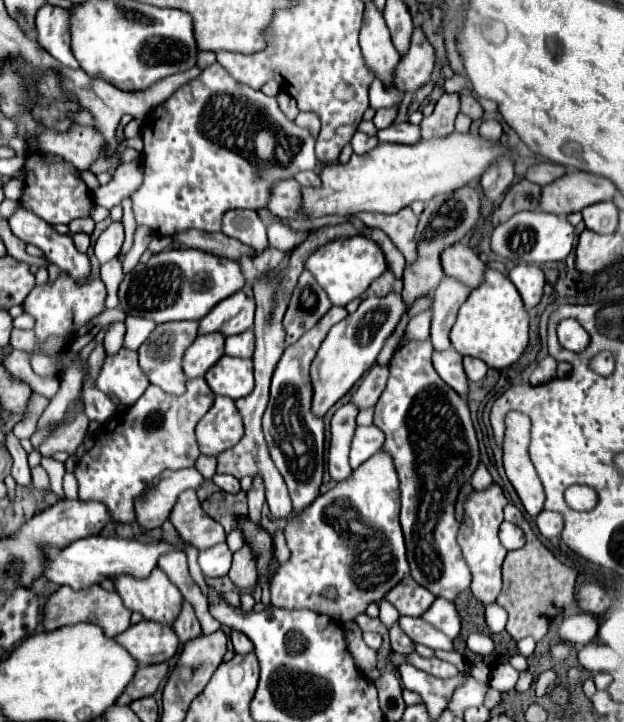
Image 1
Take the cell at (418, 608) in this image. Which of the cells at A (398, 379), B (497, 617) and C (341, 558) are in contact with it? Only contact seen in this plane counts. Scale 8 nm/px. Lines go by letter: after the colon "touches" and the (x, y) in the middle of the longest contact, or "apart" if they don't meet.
A: touches (423, 586)
B: apart
C: touches (396, 585)

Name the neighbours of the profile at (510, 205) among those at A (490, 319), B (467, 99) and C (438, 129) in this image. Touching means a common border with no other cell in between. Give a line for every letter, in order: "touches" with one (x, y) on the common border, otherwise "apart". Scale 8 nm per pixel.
A: apart
B: apart
C: apart

